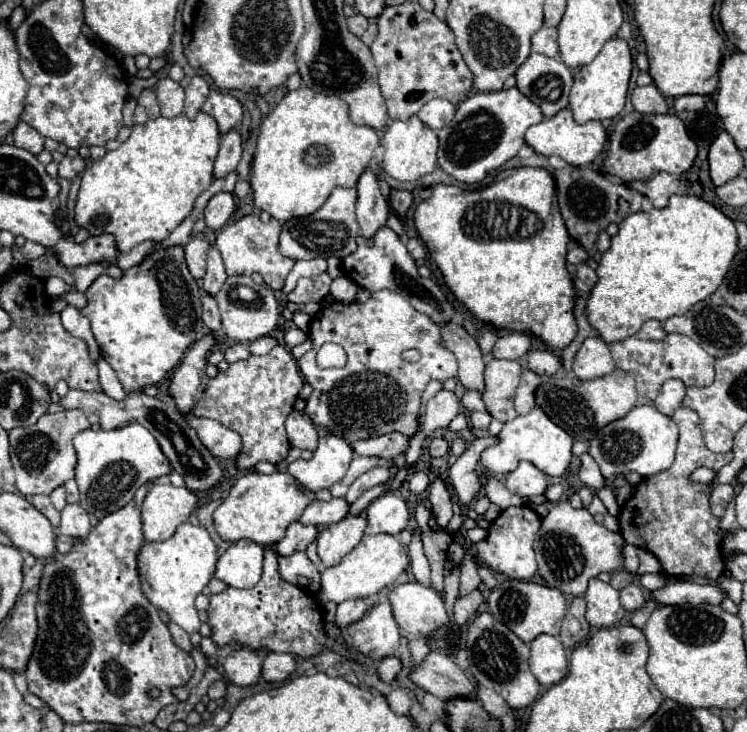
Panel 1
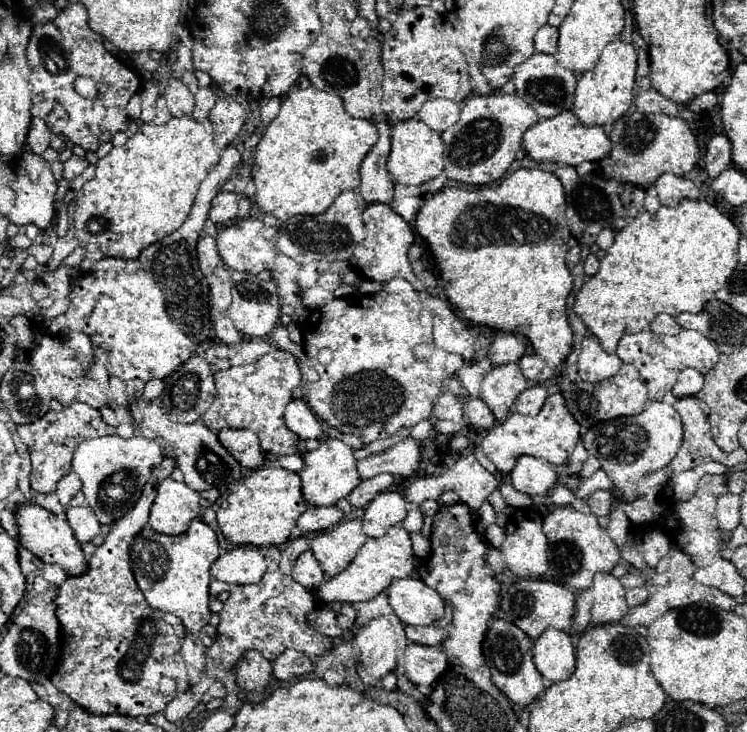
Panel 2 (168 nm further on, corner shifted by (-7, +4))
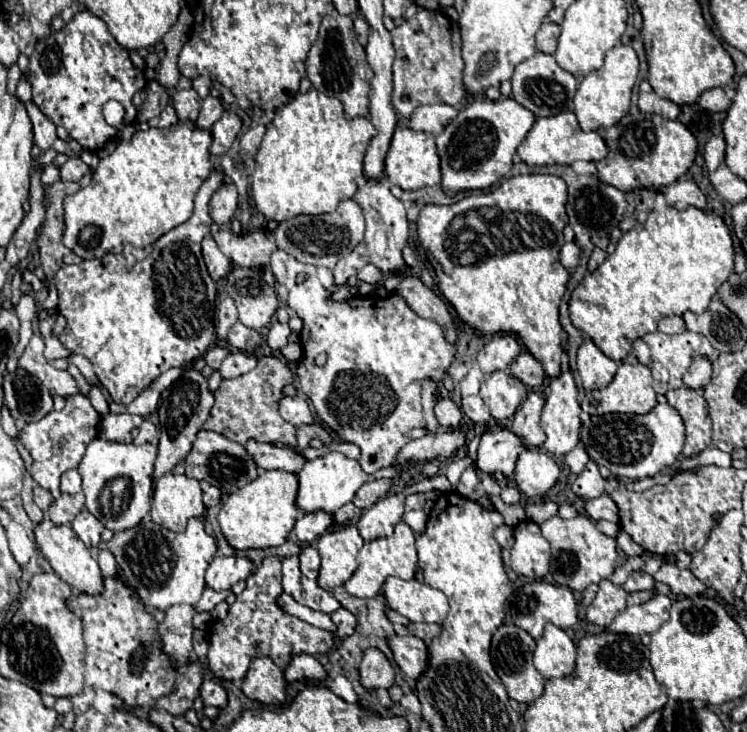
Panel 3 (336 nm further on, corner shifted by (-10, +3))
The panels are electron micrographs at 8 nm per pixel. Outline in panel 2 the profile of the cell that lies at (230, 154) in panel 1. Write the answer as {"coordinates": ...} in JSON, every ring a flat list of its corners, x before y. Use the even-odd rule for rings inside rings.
{"coordinates":[[226,146,220,162,202,182,192,214,176,232,148,246,136,260,102,258,74,282,72,302,66,312,70,328,86,332,94,348,100,346,108,352,106,368,110,376,126,384,130,402,142,398,144,384,150,378,164,378,180,362,188,360,188,354,210,332,210,286,198,270,196,242,212,198,224,182,236,176,238,164,240,152,234,146]]}

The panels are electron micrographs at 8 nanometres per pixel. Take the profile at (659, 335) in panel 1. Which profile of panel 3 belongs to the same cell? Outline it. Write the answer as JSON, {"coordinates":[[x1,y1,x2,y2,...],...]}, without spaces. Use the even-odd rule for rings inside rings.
{"coordinates":[[673,315,673,317,663,317,659,321,659,331,661,333,683,333,685,331,685,323,681,317]]}

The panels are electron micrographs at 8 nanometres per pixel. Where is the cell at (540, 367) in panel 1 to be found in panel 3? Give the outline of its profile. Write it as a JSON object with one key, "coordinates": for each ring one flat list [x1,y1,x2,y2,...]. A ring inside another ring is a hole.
{"coordinates":[[521,353,515,359,515,363,511,365,511,375,519,377,527,387,539,387,547,379,543,365,531,353]]}

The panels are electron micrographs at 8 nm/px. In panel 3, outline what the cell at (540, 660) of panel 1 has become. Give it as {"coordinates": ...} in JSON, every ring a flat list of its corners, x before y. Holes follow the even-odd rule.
{"coordinates":[[547,623,541,641,537,641,533,665,545,679,567,677,575,671,575,655,577,649,571,637,557,625]]}

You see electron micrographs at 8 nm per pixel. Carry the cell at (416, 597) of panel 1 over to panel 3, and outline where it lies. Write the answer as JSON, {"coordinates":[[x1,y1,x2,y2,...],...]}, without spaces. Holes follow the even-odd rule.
{"coordinates":[[389,577,383,587,387,605,407,617,411,623,443,623,449,611,447,597,415,579,403,581]]}

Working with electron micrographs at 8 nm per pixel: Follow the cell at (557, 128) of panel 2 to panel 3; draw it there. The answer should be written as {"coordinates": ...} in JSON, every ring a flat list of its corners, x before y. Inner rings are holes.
{"coordinates":[[563,111,553,117,539,117,531,131,527,133,525,141,519,145,517,153,527,165,571,165,579,159,583,161,601,161,607,157,607,143,597,131,581,131,575,113]]}

